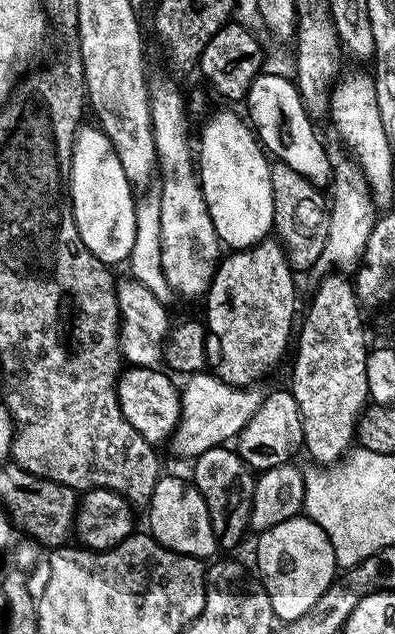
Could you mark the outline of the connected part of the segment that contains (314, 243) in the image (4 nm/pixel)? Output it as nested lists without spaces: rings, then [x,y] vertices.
[[[280,162],[270,163],[269,177],[273,191],[273,226],[276,239],[294,273],[301,274],[310,268],[316,269],[319,258],[323,254],[323,246],[327,246],[327,211],[326,197],[303,174],[291,170],[291,166]]]

